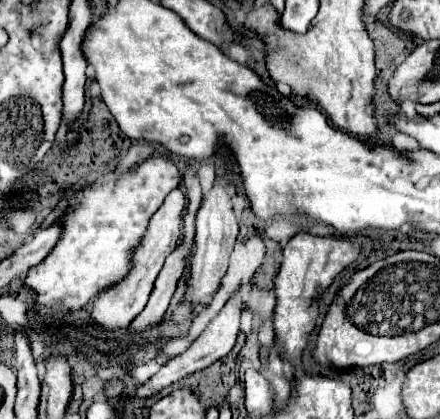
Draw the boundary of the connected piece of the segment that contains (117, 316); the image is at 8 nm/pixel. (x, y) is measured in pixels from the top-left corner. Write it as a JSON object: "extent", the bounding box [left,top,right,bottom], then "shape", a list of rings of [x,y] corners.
{"extent":[92,188,186,330],"shape":[[[180,188],[172,190],[166,196],[164,204],[158,208],[158,212],[150,218],[148,228],[146,228],[146,236],[142,236],[138,248],[134,248],[130,272],[122,280],[118,280],[118,284],[114,284],[114,288],[106,288],[106,290],[102,290],[102,294],[98,294],[94,298],[92,320],[98,326],[102,326],[106,330],[128,328],[130,322],[144,310],[166,256],[178,246],[178,240],[182,236],[182,212],[184,212],[184,208],[186,208],[186,196],[182,194]]]}

